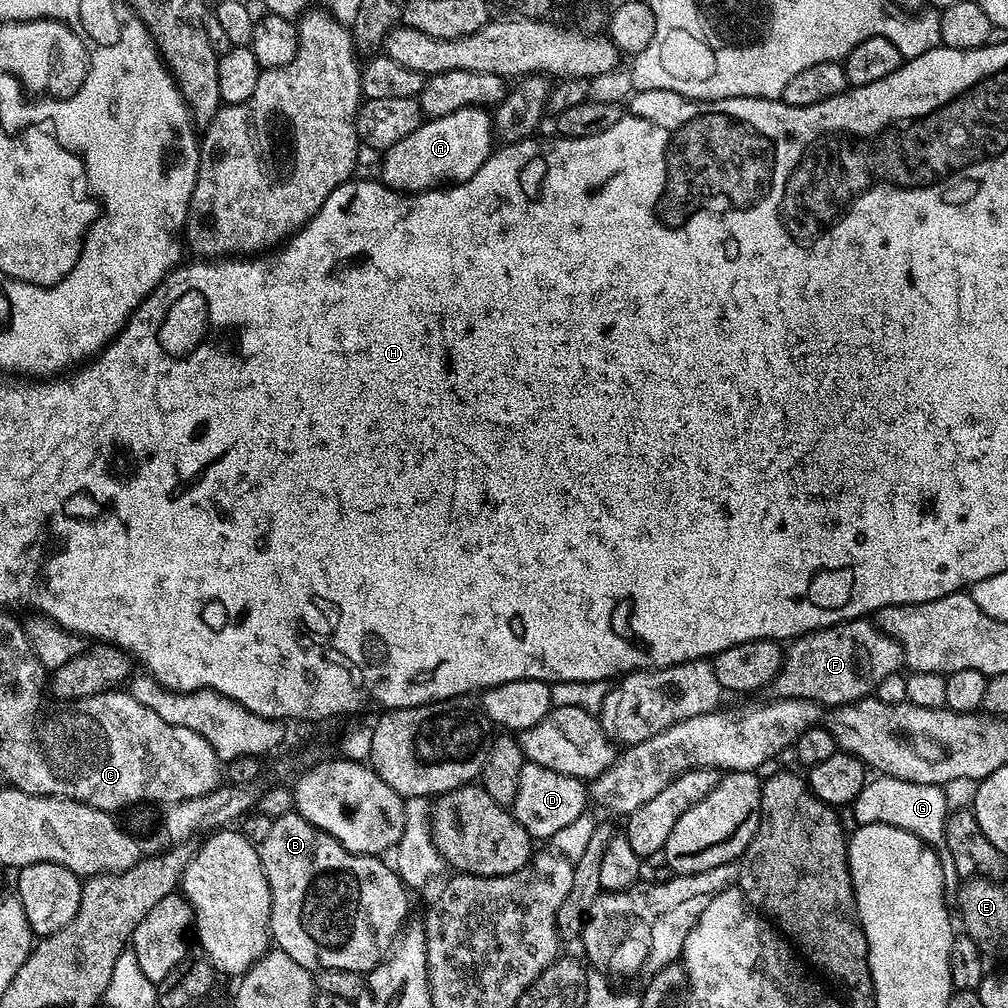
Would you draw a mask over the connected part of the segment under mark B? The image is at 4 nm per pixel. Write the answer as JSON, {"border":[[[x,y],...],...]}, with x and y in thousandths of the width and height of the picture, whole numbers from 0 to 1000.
{"border":[[[293,804],[273,811],[264,835],[256,840],[260,863],[268,879],[268,929],[277,943],[288,946],[296,958],[307,962],[330,960],[364,966],[381,955],[406,912],[407,885],[388,856],[380,857],[377,849],[360,849],[343,843],[339,835],[304,815]]]}

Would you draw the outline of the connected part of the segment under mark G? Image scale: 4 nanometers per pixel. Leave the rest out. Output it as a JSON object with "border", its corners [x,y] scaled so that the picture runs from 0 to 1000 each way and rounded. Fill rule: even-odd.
{"border":[[[866,769],[858,778],[851,792],[845,795],[843,805],[850,818],[878,817],[891,819],[891,823],[899,823],[907,827],[916,837],[929,843],[934,857],[943,858],[942,843],[937,837],[937,824],[940,814],[942,799],[940,790],[932,778],[916,778],[915,776],[899,776],[886,770]]]}

